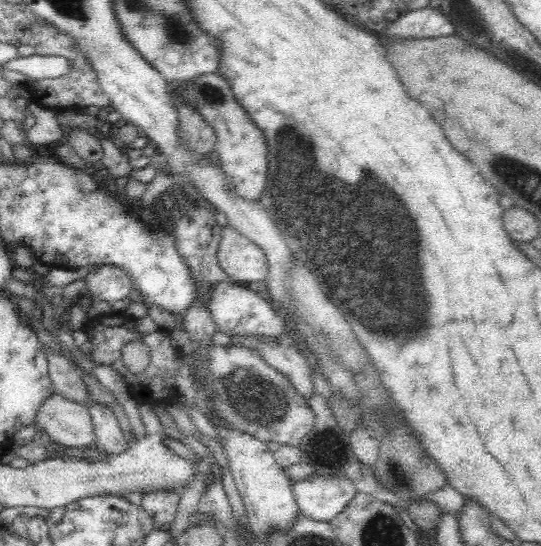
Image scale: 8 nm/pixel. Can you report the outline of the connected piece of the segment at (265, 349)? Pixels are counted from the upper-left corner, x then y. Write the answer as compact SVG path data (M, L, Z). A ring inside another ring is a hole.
M231 335L229 345L243 346L261 354L267 365L275 368L290 381L290 384L304 397L316 393L311 386L311 367L293 341L261 339L250 335Z

